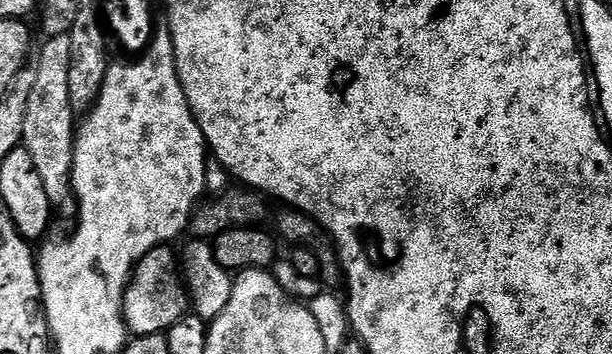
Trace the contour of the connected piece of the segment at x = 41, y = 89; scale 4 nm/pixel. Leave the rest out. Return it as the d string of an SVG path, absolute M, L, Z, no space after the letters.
M70 35L47 39L35 60L37 80L26 106L25 125L22 127L24 146L33 158L33 165L41 176L46 196L56 214L74 218L78 204L73 202L71 190L72 153L75 146L77 115L69 100Z

